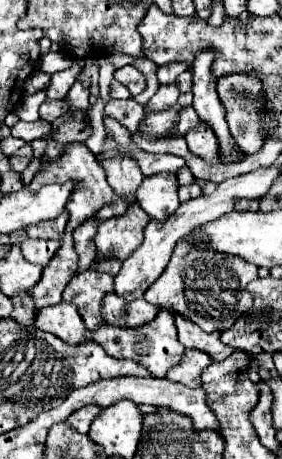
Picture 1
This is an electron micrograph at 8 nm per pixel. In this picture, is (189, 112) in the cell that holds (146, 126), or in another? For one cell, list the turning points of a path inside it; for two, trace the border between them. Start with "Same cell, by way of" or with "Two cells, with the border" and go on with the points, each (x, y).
Two cells, with the border (166, 137), (167, 135), (170, 135), (171, 131), (173, 131), (174, 124), (178, 123), (179, 108)

